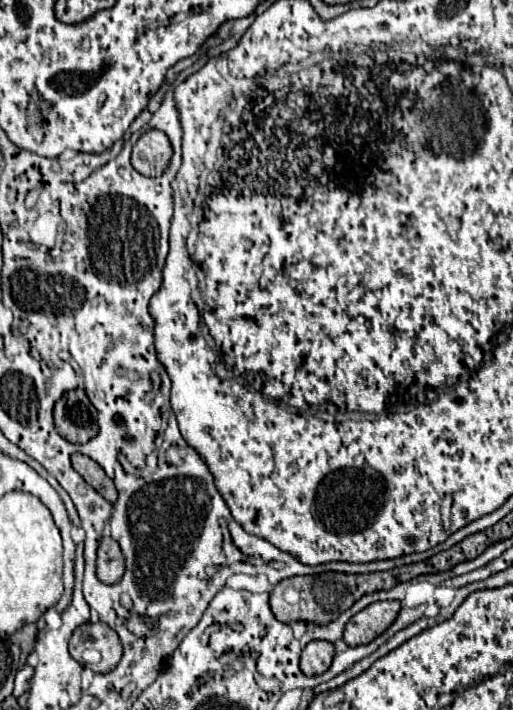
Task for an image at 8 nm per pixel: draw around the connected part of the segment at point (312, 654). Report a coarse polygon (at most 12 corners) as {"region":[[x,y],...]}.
{"region":[[309,642],[301,654],[305,676],[323,674],[331,666],[333,644]]}

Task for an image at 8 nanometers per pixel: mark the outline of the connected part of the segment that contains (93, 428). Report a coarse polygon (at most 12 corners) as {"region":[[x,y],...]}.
{"region":[[83,390],[55,404],[57,432],[73,444],[99,434],[97,410]]}

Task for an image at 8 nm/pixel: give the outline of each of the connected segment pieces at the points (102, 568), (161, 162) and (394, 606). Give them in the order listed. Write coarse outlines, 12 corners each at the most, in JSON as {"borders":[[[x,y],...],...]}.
{"borders":[[[105,536],[97,550],[97,578],[117,584],[125,572],[119,544]],[[149,130],[131,154],[143,176],[161,176],[173,148],[167,134]],[[375,602],[355,614],[343,640],[363,646],[397,618],[399,602]]]}

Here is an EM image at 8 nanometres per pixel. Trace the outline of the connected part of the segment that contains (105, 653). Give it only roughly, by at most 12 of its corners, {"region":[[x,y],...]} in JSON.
{"region":[[87,622],[73,632],[69,652],[101,652],[97,672],[111,672],[123,656],[117,632],[103,622]]}

